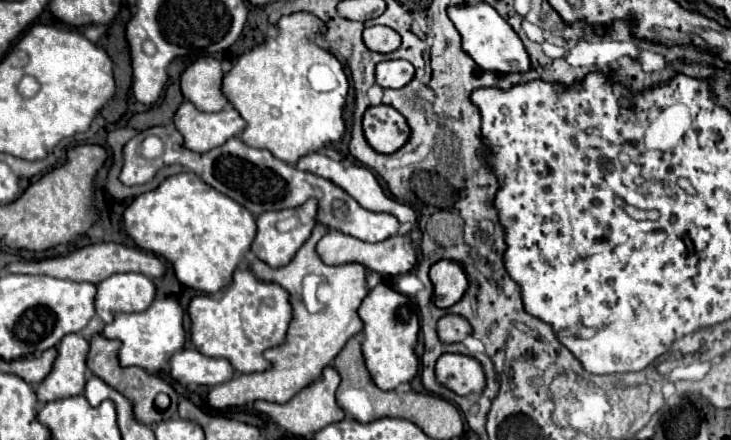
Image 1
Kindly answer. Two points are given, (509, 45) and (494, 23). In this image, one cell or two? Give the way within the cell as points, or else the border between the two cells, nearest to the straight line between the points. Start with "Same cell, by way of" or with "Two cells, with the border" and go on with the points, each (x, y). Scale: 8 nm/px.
Same cell, by way of (502, 34)

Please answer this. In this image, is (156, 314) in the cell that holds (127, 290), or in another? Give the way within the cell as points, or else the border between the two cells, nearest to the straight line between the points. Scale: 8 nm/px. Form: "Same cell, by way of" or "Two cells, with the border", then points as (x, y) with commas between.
Two cells, with the border (101, 324), (112, 323), (115, 313), (136, 313), (145, 311), (145, 309), (148, 309), (149, 305), (151, 305), (151, 303), (156, 298)

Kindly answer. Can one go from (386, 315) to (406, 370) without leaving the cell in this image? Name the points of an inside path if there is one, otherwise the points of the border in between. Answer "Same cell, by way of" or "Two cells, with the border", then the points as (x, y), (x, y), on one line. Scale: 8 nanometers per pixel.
Same cell, by way of (401, 351), (406, 367)

